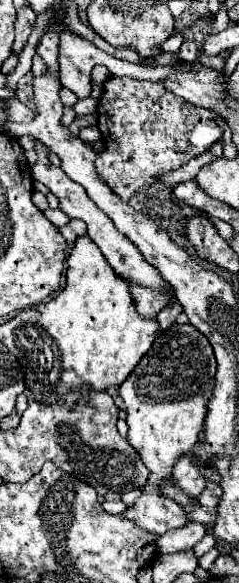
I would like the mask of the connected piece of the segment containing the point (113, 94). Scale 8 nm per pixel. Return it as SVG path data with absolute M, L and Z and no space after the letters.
M122 77L122 79L108 79L104 83L102 97L98 101L98 119L100 119L100 133L104 141L104 151L100 151L96 157L96 171L102 181L124 201L128 203L136 189L142 189L144 185L152 185L160 173L174 171L188 163L190 159L206 153L220 137L222 129L214 121L214 113L204 107L192 107L180 97L174 97L172 93L166 93L158 83L152 81L140 81L134 77Z

